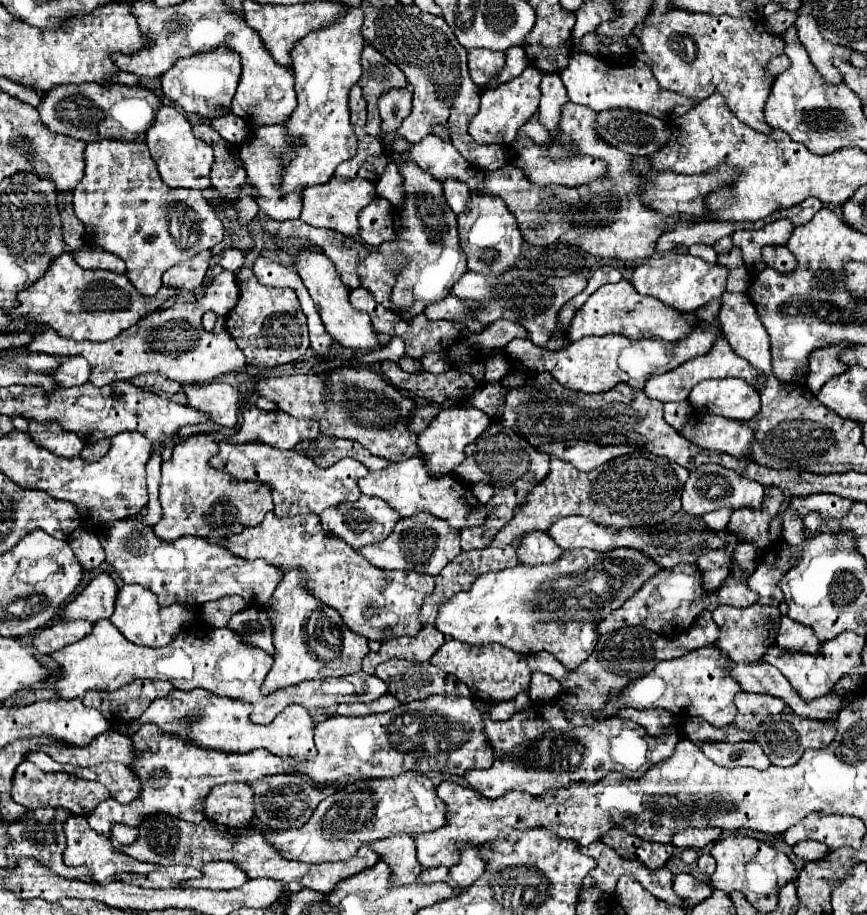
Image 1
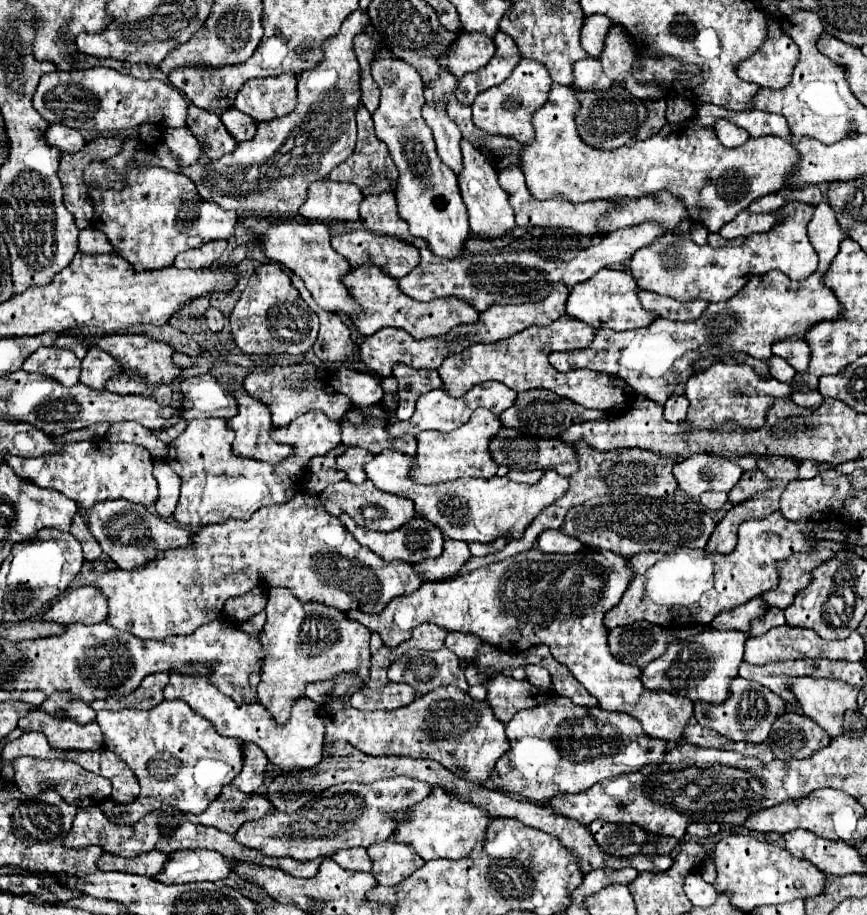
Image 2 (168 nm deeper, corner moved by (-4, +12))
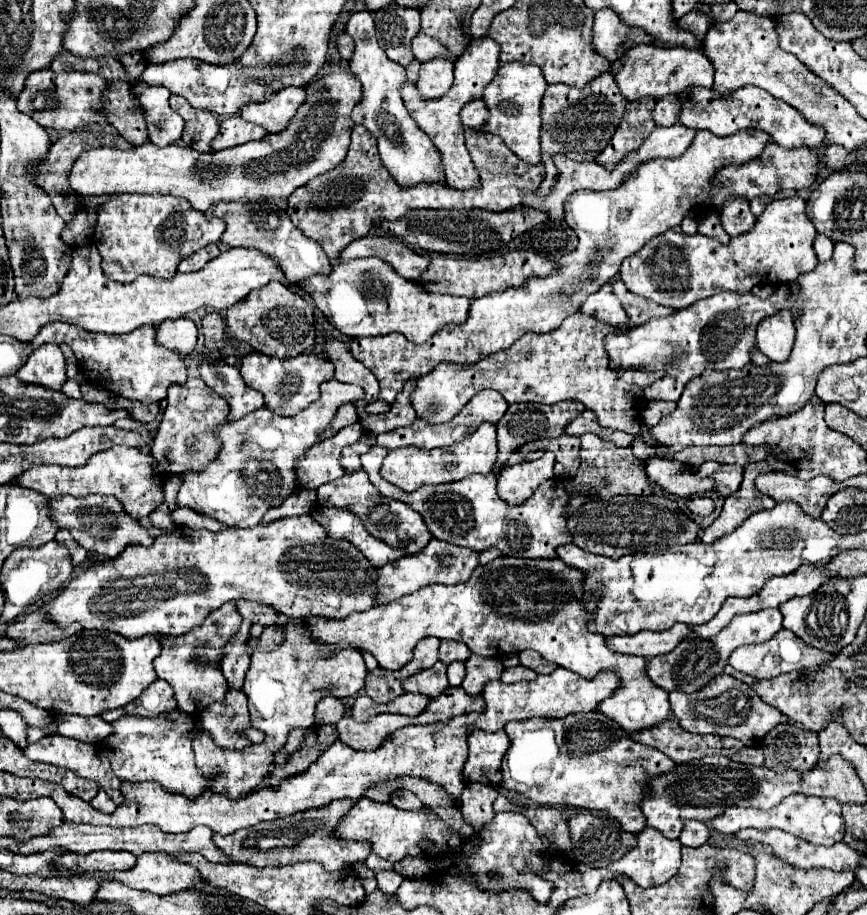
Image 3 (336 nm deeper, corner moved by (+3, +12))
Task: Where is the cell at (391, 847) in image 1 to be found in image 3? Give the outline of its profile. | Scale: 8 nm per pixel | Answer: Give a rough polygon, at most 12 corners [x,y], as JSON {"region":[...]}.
{"region":[[378,870],[376,882],[382,892],[394,894],[404,882],[396,870]]}

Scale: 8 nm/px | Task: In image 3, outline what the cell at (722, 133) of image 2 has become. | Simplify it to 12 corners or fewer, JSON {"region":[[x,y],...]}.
{"region":[[756,86],[680,94],[680,122],[716,136],[768,132],[820,148],[824,128]]}

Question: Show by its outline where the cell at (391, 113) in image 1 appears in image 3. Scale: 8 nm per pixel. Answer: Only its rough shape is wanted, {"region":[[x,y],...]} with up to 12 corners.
{"region":[[372,12],[346,32],[362,82],[352,120],[400,184],[446,184],[440,152],[400,96],[406,70],[376,40]]}

